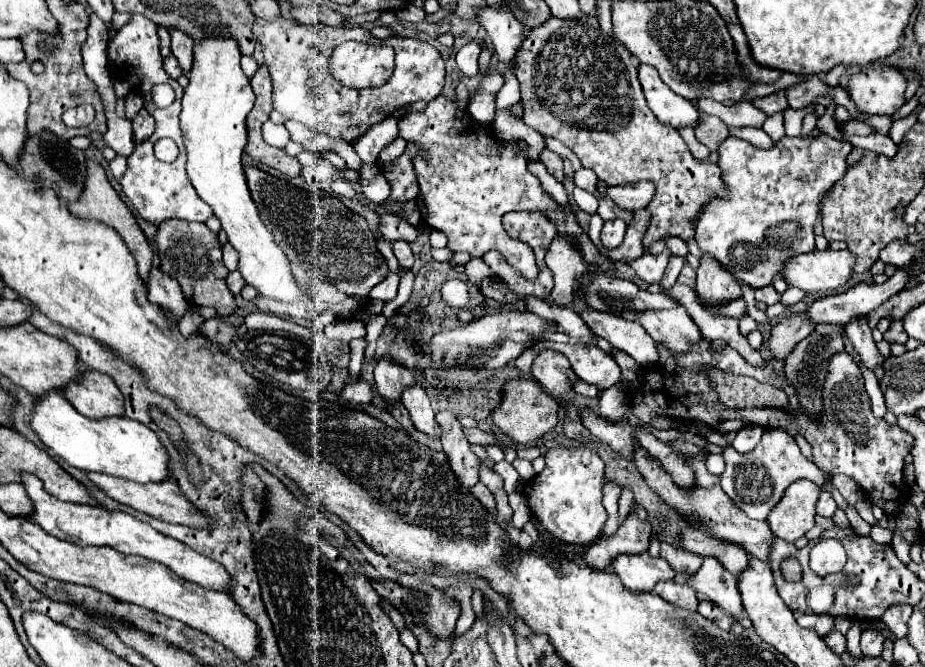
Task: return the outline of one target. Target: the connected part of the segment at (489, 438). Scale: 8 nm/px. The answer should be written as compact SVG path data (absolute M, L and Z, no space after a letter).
M463 429L463 431L465 431L465 437L469 443L477 443L477 445L493 445L495 443L493 433L485 433L481 429Z

